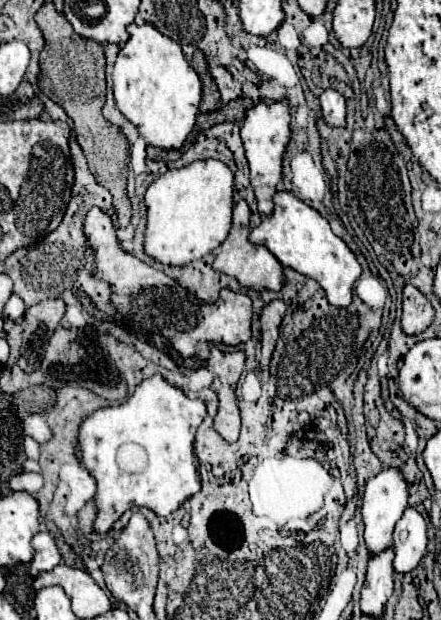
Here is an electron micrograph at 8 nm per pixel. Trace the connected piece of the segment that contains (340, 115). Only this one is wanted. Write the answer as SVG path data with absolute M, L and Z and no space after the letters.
M324 90L320 96L322 118L328 126L342 126L346 122L346 102L336 90Z

